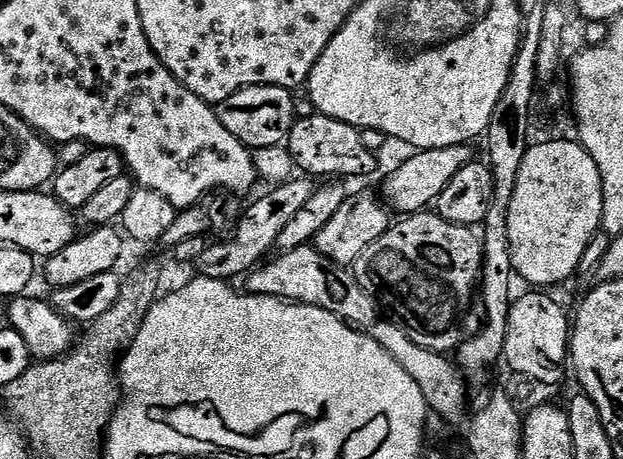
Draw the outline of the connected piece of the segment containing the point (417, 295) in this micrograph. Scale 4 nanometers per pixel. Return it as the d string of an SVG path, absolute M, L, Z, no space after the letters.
M426 210L414 212L390 226L359 258L351 265L354 278L371 294L377 307L393 323L397 324L419 346L432 352L449 354L462 343L461 319L469 308L469 303L479 292L481 278L481 257L483 255L483 240L477 236L472 227L463 224L447 222L436 211Z

